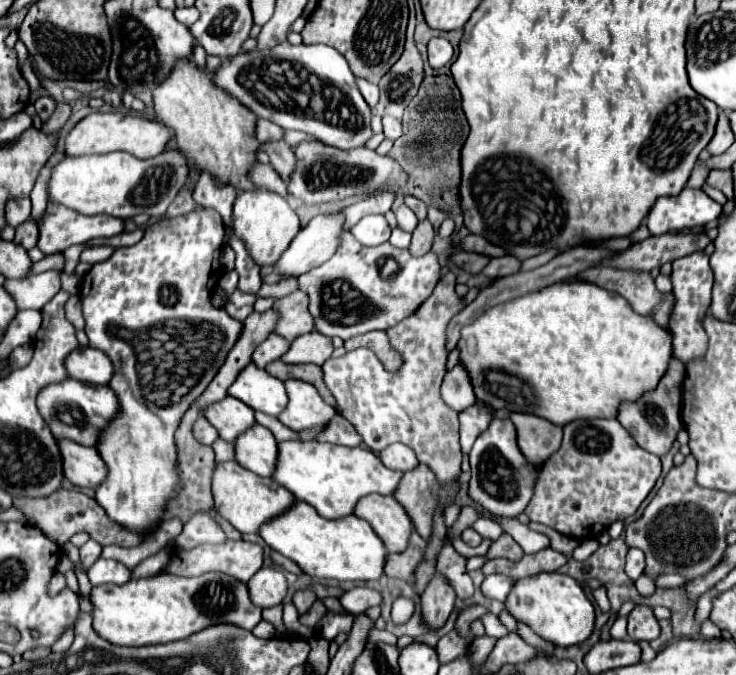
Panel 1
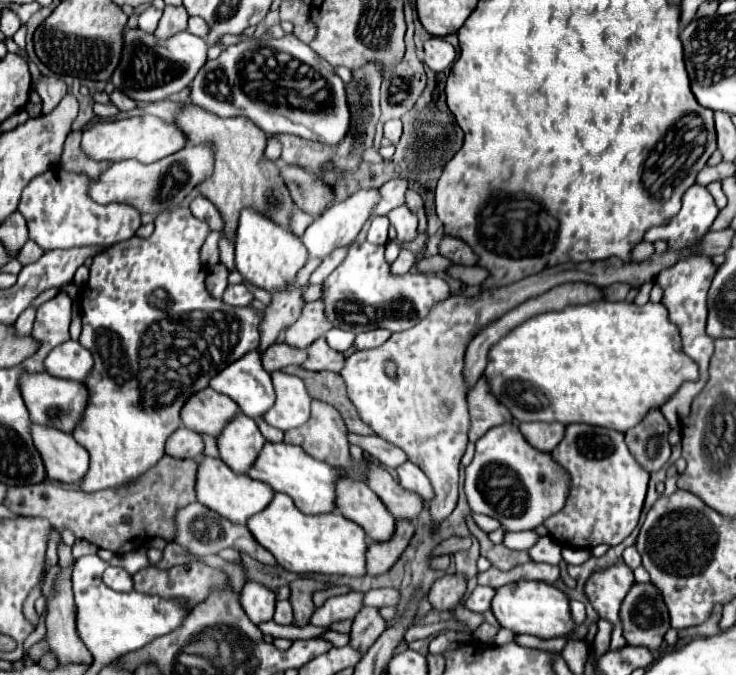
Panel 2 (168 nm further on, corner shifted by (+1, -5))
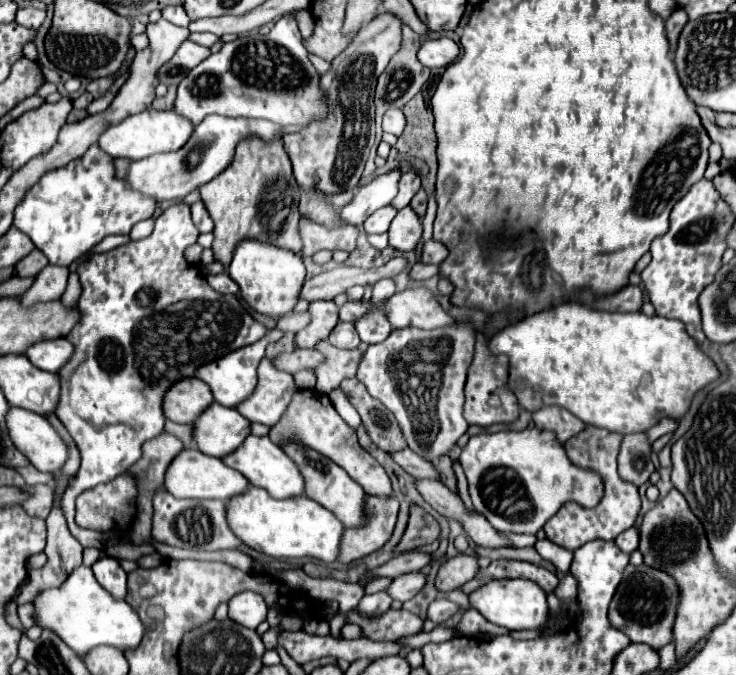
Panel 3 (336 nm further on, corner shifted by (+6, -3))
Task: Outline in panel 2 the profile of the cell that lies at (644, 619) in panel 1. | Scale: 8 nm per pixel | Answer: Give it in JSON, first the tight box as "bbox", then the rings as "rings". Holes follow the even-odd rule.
{"bbox":[621,582,669,650],"rings":[[[635,582],[621,604],[623,636],[633,646],[657,650],[669,630],[669,612],[659,588],[651,582]]]}

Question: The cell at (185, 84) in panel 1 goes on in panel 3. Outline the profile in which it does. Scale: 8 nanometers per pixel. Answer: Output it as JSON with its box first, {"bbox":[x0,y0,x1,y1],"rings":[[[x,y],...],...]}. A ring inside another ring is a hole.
{"bbox":[198,136,302,266],"rings":[[[246,136],[246,140],[240,140],[240,144],[236,146],[232,164],[224,172],[220,172],[220,176],[216,176],[216,180],[210,180],[208,184],[200,186],[198,190],[202,194],[202,202],[208,210],[208,214],[214,220],[214,244],[212,244],[214,256],[224,266],[230,264],[236,244],[244,238],[256,238],[256,240],[262,240],[268,244],[276,244],[276,246],[300,252],[300,248],[302,248],[302,240],[298,234],[300,186],[296,184],[296,180],[292,176],[292,166],[290,166],[286,150],[282,148],[282,142],[264,142],[258,136]]]}

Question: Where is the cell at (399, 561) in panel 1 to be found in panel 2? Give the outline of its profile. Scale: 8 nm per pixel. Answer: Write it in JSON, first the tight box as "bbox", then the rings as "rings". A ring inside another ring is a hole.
{"bbox":[365,520,415,576],"rings":[[[397,520],[395,522],[395,532],[389,540],[371,542],[367,552],[365,552],[367,574],[377,576],[377,574],[387,572],[397,562],[401,552],[409,546],[413,534],[415,534],[415,528],[413,528],[411,520]]]}

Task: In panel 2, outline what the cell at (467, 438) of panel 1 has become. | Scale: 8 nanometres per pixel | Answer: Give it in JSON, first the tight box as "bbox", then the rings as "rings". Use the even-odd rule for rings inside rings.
{"bbox":[467,376,513,442],"rings":[[[485,376],[477,380],[477,384],[469,390],[467,398],[469,398],[469,414],[471,414],[471,430],[469,430],[471,442],[477,442],[489,428],[513,420],[509,410],[491,394]]]}

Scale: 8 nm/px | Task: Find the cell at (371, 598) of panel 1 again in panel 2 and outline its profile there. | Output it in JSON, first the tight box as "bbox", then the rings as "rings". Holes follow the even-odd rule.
{"bbox":[365,588,399,606],"rings":[[[379,588],[379,590],[369,590],[365,594],[365,606],[397,606],[399,604],[399,590],[397,588]]]}

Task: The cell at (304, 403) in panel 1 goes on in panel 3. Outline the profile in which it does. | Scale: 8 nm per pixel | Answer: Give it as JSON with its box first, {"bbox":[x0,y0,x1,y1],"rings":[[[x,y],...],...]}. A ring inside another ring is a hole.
{"bbox":[236,358,296,428],"rings":[[[264,358],[258,366],[258,386],[254,394],[236,410],[250,422],[260,422],[272,428],[290,406],[294,392],[296,384],[292,374],[276,370],[272,362]]]}

